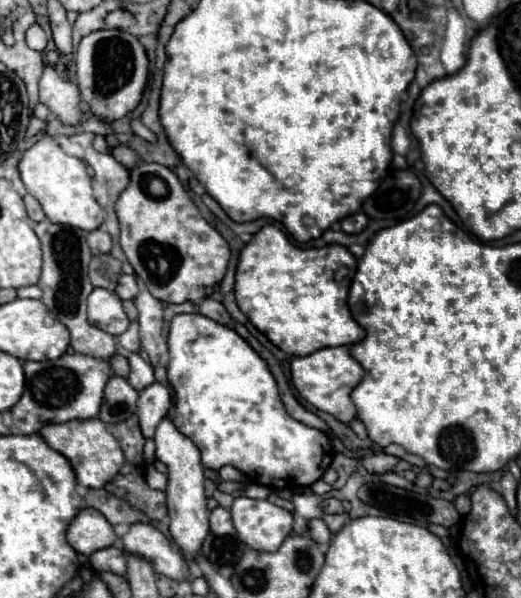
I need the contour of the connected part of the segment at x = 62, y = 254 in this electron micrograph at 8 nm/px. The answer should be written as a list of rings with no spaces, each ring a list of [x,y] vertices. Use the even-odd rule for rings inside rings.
[[[41,221],[33,225],[33,231],[37,233],[41,241],[43,251],[43,269],[39,287],[43,291],[41,301],[49,307],[49,311],[69,329],[71,335],[71,347],[77,353],[109,359],[115,355],[115,337],[107,335],[105,331],[99,331],[99,327],[91,327],[87,323],[87,297],[93,291],[93,285],[87,277],[87,265],[91,261],[91,251],[85,241],[85,231],[67,227],[67,225],[55,225],[51,221]]]

